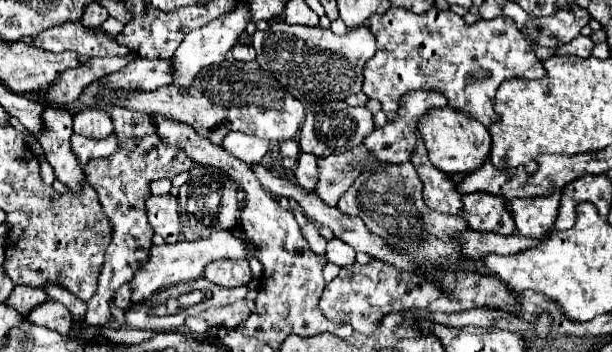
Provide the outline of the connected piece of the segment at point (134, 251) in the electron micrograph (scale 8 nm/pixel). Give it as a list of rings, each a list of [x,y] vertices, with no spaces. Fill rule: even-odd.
[[[110,106],[108,114],[114,122],[118,148],[102,160],[90,160],[84,172],[86,180],[94,184],[94,190],[102,200],[102,208],[110,218],[110,224],[114,224],[114,240],[106,248],[106,256],[104,256],[104,264],[98,280],[98,292],[88,302],[88,310],[84,316],[84,322],[88,326],[106,326],[110,322],[112,318],[110,300],[114,292],[122,284],[130,282],[130,276],[134,276],[134,268],[140,268],[142,262],[146,262],[148,250],[152,246],[152,236],[154,236],[144,208],[144,200],[150,196],[150,188],[148,188],[150,182],[158,178],[172,180],[180,172],[186,172],[194,166],[194,162],[180,148],[170,148],[168,144],[160,142],[154,122],[148,114],[122,108],[122,106]]]

